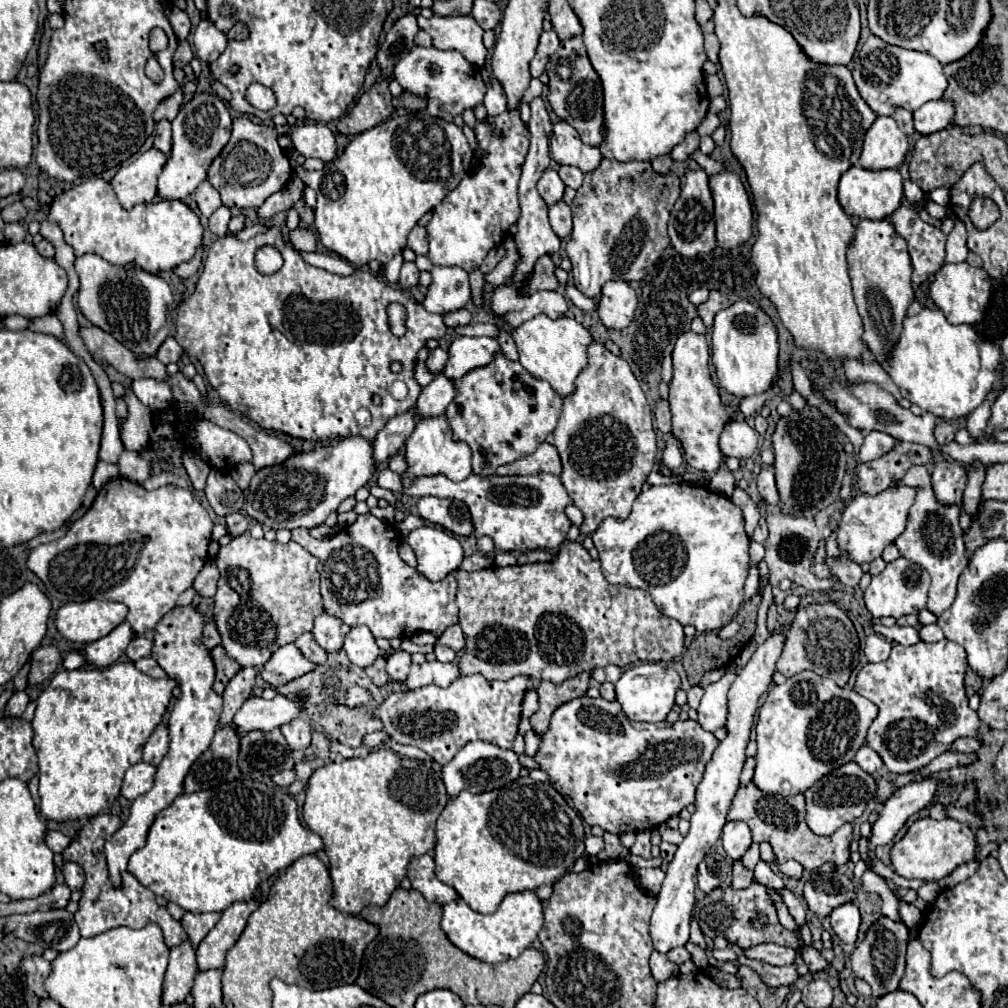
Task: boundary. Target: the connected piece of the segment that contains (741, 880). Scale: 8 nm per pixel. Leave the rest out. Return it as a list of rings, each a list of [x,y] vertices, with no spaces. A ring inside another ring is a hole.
[[[736,860],[732,866],[732,888],[736,890],[744,890],[750,884],[754,884],[754,872],[748,870],[742,860]]]

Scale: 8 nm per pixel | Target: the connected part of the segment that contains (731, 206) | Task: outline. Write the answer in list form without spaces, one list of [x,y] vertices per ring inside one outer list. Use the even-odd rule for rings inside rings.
[[[724,168],[710,176],[710,190],[714,196],[716,240],[722,248],[744,244],[752,236],[752,204],[738,174]]]

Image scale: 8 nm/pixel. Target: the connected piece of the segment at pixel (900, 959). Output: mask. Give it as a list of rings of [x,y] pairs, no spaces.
[[[882,916],[868,932],[864,942],[858,944],[858,948],[852,954],[852,970],[858,978],[866,980],[872,988],[872,996],[880,998],[888,992],[898,990],[900,978],[904,974],[904,954],[908,946],[908,928],[902,922],[892,922],[886,916]]]

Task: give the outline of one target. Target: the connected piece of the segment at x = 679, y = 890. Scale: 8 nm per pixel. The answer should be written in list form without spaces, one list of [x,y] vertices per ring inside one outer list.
[[[774,630],[764,644],[758,646],[754,656],[748,660],[748,664],[738,672],[734,684],[728,692],[728,720],[726,720],[726,738],[720,742],[720,746],[714,750],[712,760],[706,764],[706,772],[702,782],[696,790],[696,812],[690,818],[690,832],[684,836],[682,846],[678,846],[674,860],[668,864],[666,878],[662,884],[662,890],[658,894],[658,902],[652,912],[650,920],[650,936],[654,942],[654,950],[666,954],[668,950],[676,946],[684,946],[688,942],[690,934],[690,916],[694,908],[694,872],[698,862],[710,852],[710,848],[716,844],[716,840],[722,834],[722,828],[726,824],[728,808],[732,806],[732,800],[740,788],[740,774],[746,764],[746,746],[750,742],[750,732],[754,728],[754,716],[758,710],[760,696],[768,690],[772,682],[772,674],[776,672],[776,662],[782,654],[786,634],[784,630]]]

